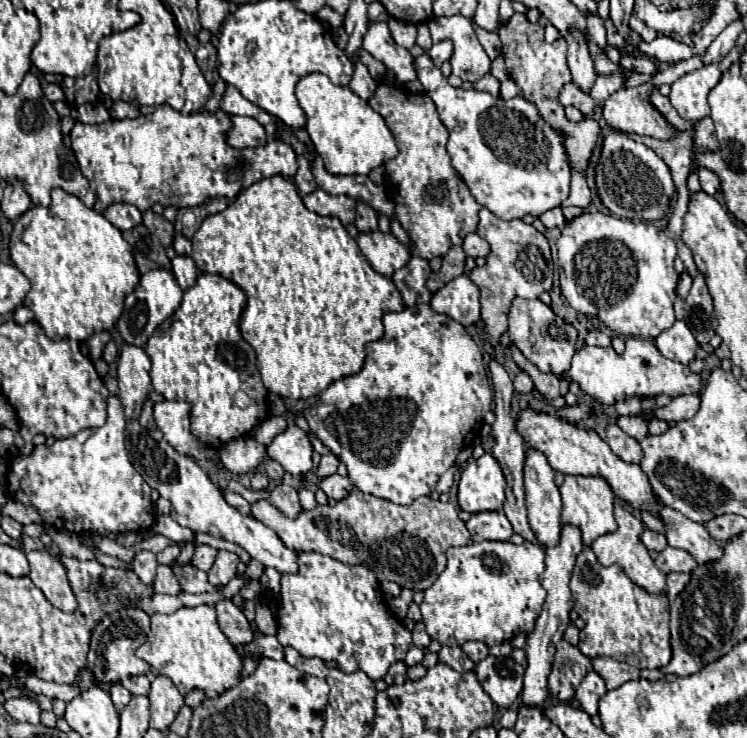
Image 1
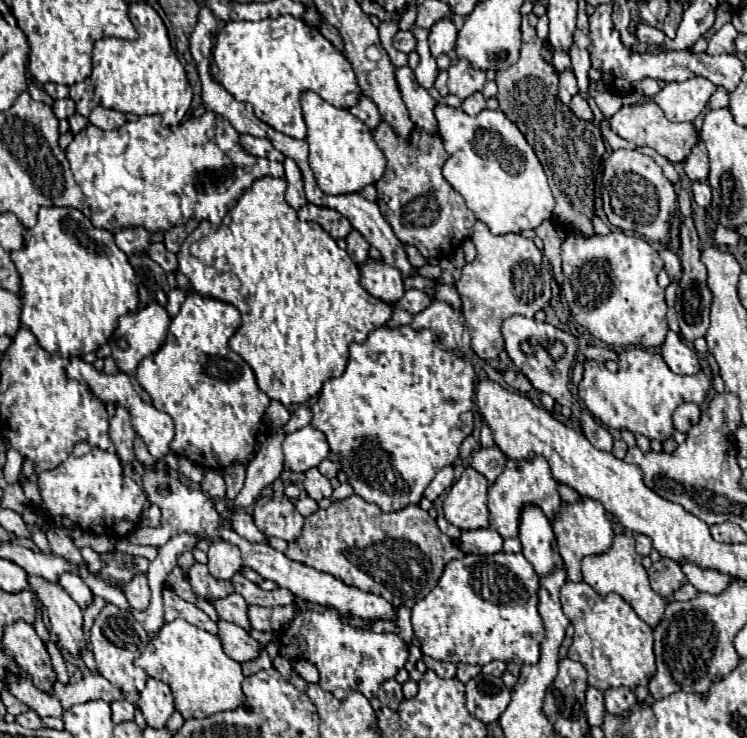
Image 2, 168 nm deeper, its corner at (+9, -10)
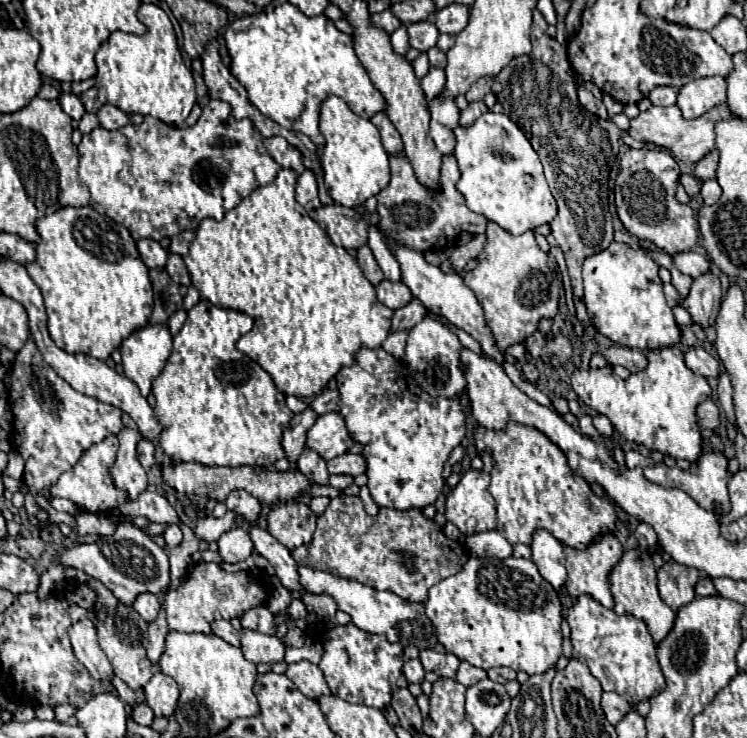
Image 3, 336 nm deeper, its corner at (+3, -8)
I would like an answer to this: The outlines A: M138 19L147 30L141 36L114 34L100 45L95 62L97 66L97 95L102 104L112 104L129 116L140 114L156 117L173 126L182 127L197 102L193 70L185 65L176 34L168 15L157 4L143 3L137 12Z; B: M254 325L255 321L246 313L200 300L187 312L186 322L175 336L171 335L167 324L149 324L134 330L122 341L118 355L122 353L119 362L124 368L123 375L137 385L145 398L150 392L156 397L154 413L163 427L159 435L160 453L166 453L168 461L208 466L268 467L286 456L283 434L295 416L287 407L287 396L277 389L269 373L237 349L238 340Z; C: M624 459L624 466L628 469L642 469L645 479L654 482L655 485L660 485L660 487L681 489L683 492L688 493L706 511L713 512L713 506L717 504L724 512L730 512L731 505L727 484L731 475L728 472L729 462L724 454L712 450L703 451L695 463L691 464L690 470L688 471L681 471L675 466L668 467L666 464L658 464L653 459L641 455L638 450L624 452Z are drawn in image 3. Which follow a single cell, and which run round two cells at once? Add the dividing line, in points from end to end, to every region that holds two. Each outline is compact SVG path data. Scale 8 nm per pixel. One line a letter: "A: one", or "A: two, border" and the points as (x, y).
A: one
B: two, border (173, 336), (171, 351), (161, 371), (152, 381), (152, 391)
C: one

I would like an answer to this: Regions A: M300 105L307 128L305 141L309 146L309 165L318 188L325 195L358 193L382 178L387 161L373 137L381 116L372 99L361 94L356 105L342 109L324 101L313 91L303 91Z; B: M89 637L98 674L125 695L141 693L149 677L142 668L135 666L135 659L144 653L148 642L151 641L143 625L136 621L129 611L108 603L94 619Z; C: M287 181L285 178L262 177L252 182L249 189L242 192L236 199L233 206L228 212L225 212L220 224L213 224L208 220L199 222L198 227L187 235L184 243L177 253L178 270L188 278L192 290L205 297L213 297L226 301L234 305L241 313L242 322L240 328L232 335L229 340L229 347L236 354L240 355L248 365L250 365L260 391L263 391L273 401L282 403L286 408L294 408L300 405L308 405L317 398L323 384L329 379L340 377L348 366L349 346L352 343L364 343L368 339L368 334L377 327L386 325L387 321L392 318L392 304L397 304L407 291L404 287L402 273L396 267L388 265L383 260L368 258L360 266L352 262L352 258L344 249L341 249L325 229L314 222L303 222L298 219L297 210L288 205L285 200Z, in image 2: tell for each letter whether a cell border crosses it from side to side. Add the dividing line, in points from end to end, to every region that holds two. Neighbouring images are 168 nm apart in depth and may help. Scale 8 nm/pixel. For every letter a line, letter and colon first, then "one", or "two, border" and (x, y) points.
A: two, border (347, 110), (360, 119), (372, 130)
B: one
C: two, border (359, 266), (359, 282), (372, 295), (391, 304)

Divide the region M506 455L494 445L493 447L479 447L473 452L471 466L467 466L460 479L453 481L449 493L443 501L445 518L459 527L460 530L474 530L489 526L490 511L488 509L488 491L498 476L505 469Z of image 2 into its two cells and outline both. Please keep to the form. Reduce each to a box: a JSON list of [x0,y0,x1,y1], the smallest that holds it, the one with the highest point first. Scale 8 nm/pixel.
[[471,445,506,484],[443,466,489,530]]

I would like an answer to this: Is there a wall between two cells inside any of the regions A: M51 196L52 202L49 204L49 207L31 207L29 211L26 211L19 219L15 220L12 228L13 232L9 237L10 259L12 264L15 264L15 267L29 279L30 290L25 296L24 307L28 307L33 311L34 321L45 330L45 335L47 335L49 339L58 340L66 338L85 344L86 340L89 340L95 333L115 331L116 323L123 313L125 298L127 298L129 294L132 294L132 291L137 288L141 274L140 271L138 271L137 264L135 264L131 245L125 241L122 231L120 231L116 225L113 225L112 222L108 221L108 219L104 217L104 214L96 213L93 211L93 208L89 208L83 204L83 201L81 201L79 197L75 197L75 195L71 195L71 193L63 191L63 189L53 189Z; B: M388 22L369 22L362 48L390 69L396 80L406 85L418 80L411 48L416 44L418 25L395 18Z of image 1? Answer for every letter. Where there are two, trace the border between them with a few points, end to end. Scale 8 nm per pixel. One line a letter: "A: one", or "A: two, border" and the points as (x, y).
A: one
B: two, border (388, 22), (387, 25), (392, 38), (409, 50)

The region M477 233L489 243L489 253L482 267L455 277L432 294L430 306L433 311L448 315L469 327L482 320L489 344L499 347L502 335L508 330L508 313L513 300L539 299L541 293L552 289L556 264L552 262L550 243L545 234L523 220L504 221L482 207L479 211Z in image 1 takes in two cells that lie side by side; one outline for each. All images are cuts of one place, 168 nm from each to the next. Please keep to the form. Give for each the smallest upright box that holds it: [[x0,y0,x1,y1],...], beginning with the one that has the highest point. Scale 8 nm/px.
[[468,207,556,347],[430,273,480,327]]

